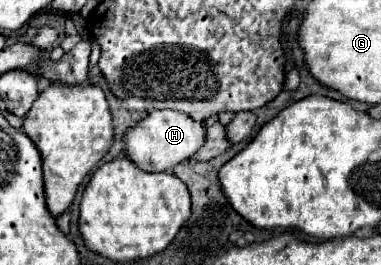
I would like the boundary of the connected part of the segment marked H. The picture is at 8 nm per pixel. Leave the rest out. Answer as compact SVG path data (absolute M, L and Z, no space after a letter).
M155 110L145 120L125 132L125 154L145 172L165 172L179 162L189 160L205 142L205 128L187 114L173 110Z

